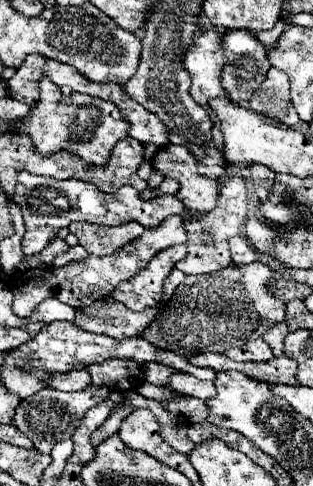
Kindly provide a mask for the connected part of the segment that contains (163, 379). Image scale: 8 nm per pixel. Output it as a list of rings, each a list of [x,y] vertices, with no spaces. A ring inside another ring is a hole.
[[[145,364],[147,368],[147,382],[151,384],[159,384],[159,386],[167,386],[169,384],[169,376],[173,374],[173,368],[167,368],[167,366],[161,366],[161,364]]]

